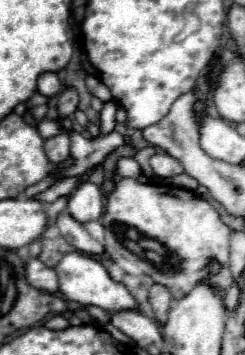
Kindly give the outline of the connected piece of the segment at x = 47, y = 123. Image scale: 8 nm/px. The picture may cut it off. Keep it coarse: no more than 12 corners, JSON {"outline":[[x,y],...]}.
{"outline":[[44,118],[38,124],[42,136],[62,134],[62,130],[54,120]]}

